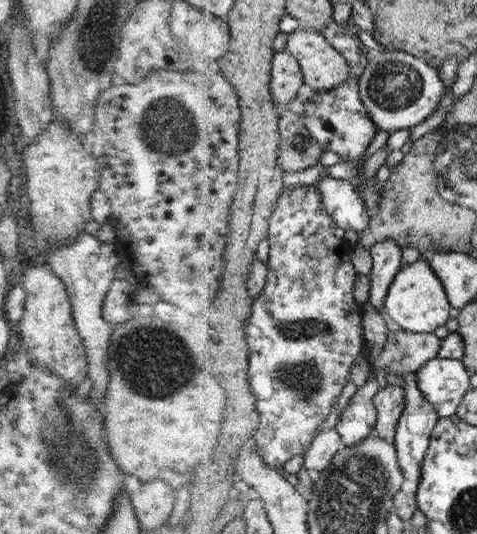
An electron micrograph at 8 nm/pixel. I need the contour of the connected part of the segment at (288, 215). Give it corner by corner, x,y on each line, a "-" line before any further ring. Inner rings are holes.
305,185
300,187
291,187
284,190
281,195
278,209
273,213
272,225
270,232
270,273
268,276
268,285
264,293
255,298
253,303
252,318
248,319
246,334
250,344
250,381
253,392
257,397
258,410
261,412
261,425
254,435
257,438
259,445
259,455
263,456
265,463
273,468
282,468
289,460
293,460
294,456
306,455
311,450
311,444
315,442
315,438
319,432
319,426
327,420
327,416
333,410
333,404
338,402
343,394
345,387
349,384
352,370
358,360
364,358
366,351
366,330
364,327
364,316
366,313
365,305
358,303
355,300
355,280
360,275
356,269
356,264
353,260
346,260
343,254
343,241
336,235
340,230
335,217
328,211
324,201
324,194
320,191
317,185

